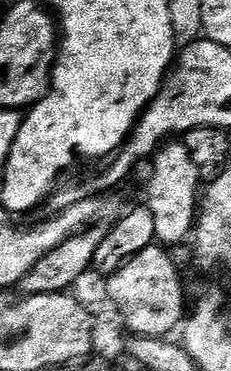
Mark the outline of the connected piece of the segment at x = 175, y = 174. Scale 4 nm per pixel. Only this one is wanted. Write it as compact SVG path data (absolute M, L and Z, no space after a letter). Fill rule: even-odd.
M168 142L151 157L152 177L148 180L146 207L154 214L156 239L161 245L180 244L193 235L198 223L198 205L202 200L202 181L198 166L190 159L183 142Z

